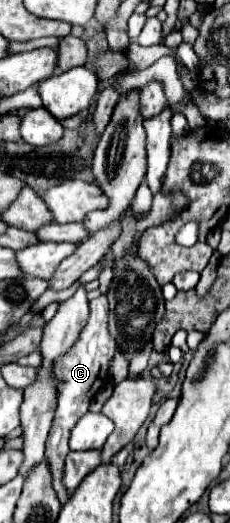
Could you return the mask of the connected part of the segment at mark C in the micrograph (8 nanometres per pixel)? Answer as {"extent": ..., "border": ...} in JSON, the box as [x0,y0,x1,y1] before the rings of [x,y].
{"extent":[45,295,115,504],"border":[[[101,295],[89,302],[90,314],[87,326],[83,328],[79,340],[75,342],[75,346],[61,358],[57,358],[55,362],[55,374],[57,374],[57,388],[59,388],[59,408],[55,412],[53,418],[53,426],[47,438],[47,450],[45,450],[45,458],[51,464],[51,472],[53,472],[53,488],[57,492],[57,498],[61,500],[61,504],[65,504],[71,494],[69,490],[63,486],[63,466],[65,466],[65,456],[69,452],[69,434],[73,430],[73,426],[77,424],[77,420],[89,410],[89,404],[93,400],[93,396],[97,394],[97,390],[103,386],[101,382],[101,374],[105,374],[107,378],[107,370],[109,370],[109,362],[113,360],[115,354],[115,338],[109,332],[109,306],[107,306],[107,297]]]}

